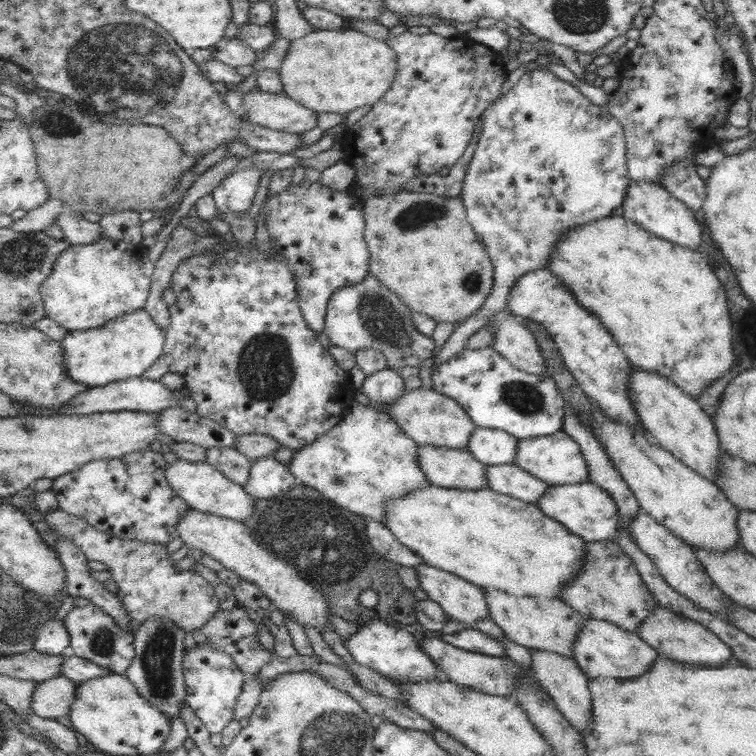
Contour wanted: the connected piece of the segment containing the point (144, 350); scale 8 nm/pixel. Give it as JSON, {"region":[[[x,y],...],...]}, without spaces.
{"region":[[[145,308],[118,316],[102,327],[70,331],[61,341],[66,351],[69,375],[90,388],[143,376],[163,356],[165,342],[167,331],[159,327],[154,316]]]}

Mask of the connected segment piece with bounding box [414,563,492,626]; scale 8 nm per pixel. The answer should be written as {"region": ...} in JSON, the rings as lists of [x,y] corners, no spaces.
{"region":[[[427,563],[414,568],[418,574],[420,588],[426,592],[429,599],[442,605],[444,612],[450,619],[464,622],[468,626],[481,626],[485,618],[492,618],[491,607],[489,601],[487,601],[487,593],[483,591],[483,587],[473,584],[463,577],[455,576],[455,573]]]}

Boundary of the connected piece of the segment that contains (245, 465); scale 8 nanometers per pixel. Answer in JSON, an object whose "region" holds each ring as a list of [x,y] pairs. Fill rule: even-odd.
{"region":[[[229,447],[208,449],[207,460],[205,460],[225,473],[229,479],[243,486],[251,478],[251,466],[254,461],[243,455],[241,451]]]}

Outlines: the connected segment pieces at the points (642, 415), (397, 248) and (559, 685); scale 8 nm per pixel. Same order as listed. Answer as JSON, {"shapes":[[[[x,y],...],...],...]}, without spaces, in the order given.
{"shapes":[[[[633,366],[628,393],[648,438],[705,480],[715,482],[723,450],[719,447],[711,418],[699,408],[697,401],[665,378],[654,373],[642,372]]],[[[401,191],[365,200],[366,241],[371,251],[370,274],[395,291],[413,312],[431,316],[437,322],[461,323],[486,303],[495,286],[494,264],[486,245],[475,232],[461,196],[448,197],[427,192]]],[[[537,648],[531,649],[530,652],[531,667],[535,671],[535,677],[537,677],[537,681],[541,684],[541,688],[549,693],[551,698],[554,698],[563,716],[582,735],[589,734],[591,732],[591,718],[593,718],[593,713],[591,713],[590,677],[583,672],[582,668],[579,668],[574,659],[563,656],[563,654]]]]}

